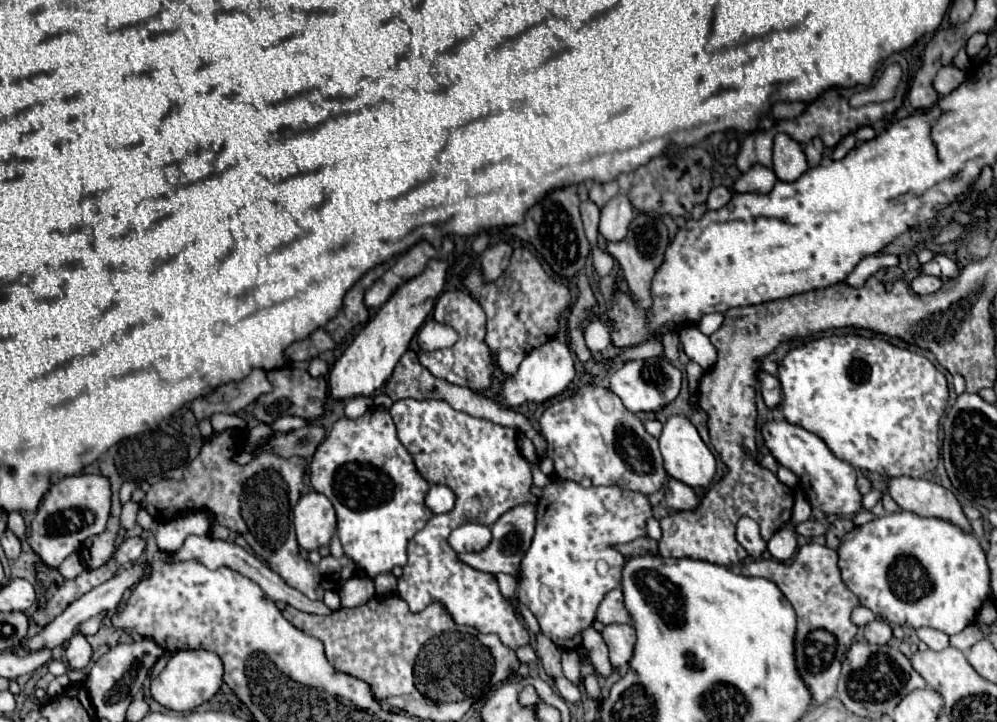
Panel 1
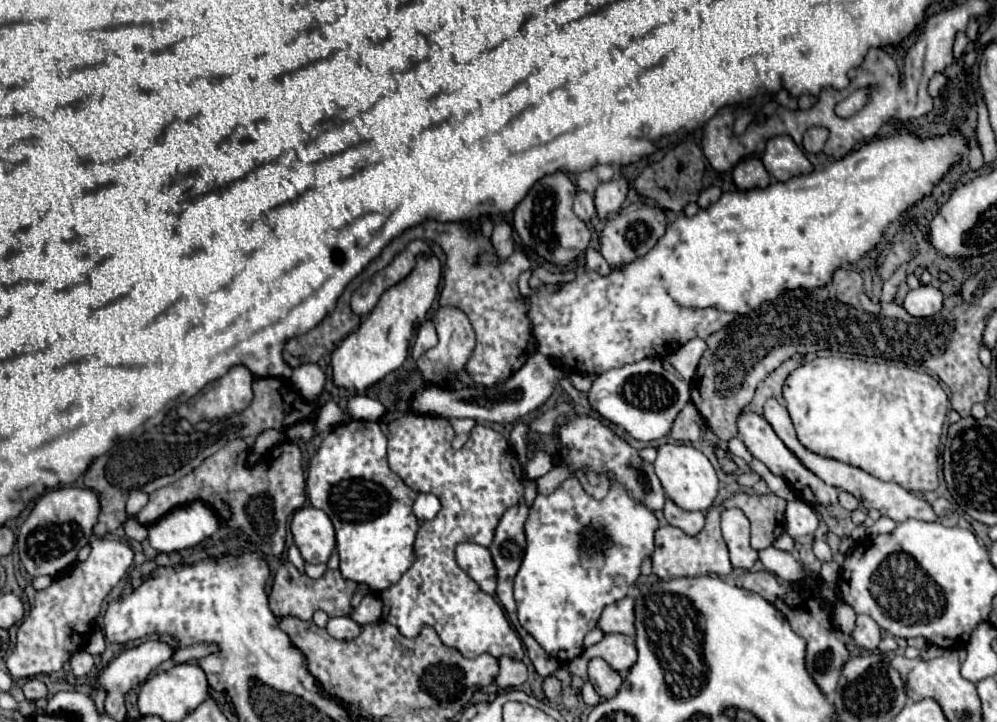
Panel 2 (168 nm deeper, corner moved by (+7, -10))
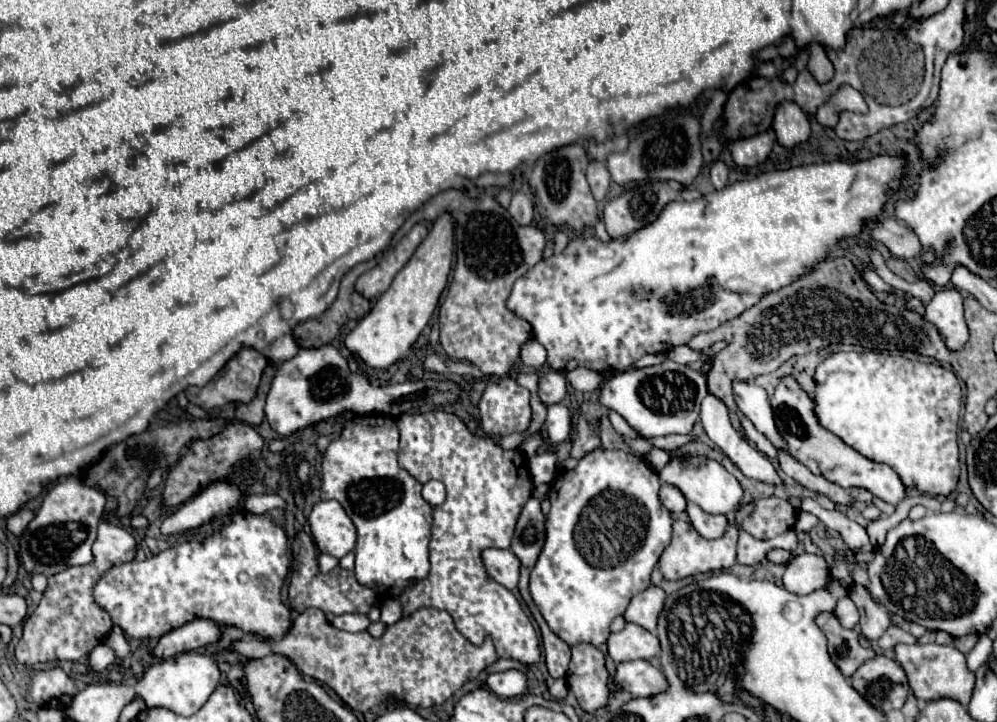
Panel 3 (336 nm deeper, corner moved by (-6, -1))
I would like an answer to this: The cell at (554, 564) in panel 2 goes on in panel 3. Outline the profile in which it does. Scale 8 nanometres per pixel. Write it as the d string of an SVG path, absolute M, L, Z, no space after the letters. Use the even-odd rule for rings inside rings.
M597 449L597 451L591 451L587 453L583 459L579 459L577 467L571 469L571 471L565 471L557 477L557 481L551 485L551 491L549 491L549 499L551 499L551 511L549 515L545 517L545 545L543 545L543 551L531 571L531 577L529 577L529 591L531 591L531 597L533 597L533 603L537 605L537 609L541 611L543 619L547 621L549 629L559 637L563 639L567 645L579 645L579 643L591 643L595 647L599 647L601 643L607 641L609 637L609 625L611 621L617 617L617 615L623 615L627 603L631 601L631 597L635 597L637 593L641 593L643 589L647 589L651 585L651 571L655 567L655 563L659 561L663 549L669 545L671 541L671 525L673 525L673 519L671 519L671 511L663 507L663 503L659 501L659 491L661 487L661 481L657 477L657 473L653 469L647 467L647 463L643 463L641 457L635 457L631 453L625 453L625 451L609 451L609 449Z

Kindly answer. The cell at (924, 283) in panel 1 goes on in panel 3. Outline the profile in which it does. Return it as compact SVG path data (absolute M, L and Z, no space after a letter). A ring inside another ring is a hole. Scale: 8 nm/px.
M939 289L925 307L925 317L943 333L949 349L961 349L967 343L969 331L963 317L963 297L957 289Z

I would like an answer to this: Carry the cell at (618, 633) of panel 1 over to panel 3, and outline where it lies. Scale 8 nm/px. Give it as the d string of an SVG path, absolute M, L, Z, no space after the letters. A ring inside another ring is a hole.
M627 623L619 633L611 633L607 639L609 655L615 663L651 659L659 655L659 639L647 629Z

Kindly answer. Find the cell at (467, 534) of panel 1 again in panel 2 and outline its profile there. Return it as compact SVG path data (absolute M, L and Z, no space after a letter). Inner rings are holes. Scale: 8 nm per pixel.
M464 542L456 548L458 566L480 586L482 592L494 594L496 592L496 566L488 548Z

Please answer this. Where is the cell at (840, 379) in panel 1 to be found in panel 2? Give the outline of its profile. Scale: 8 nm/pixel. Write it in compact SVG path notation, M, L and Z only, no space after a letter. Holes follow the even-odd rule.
M816 358L788 376L784 400L798 440L808 450L896 482L914 494L938 488L938 444L948 396L932 376L862 360Z

